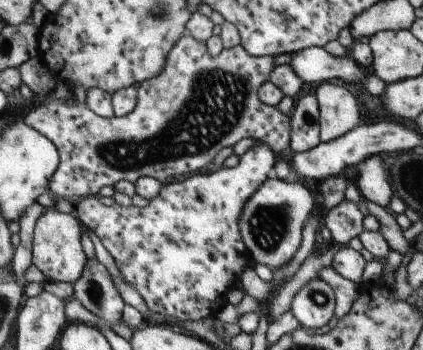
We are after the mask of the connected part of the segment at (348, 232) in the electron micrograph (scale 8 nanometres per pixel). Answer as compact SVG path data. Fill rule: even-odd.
M344 199L324 214L324 223L330 230L334 243L348 245L352 238L359 237L364 232L364 218L366 215L362 214L357 202Z

